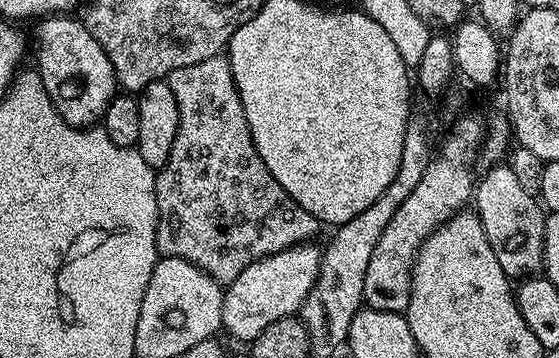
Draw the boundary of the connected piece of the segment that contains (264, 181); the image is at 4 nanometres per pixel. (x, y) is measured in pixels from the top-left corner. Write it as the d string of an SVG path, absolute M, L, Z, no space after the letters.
M228 57L208 58L199 60L199 64L187 64L187 68L175 68L167 81L171 92L175 92L179 128L171 156L157 174L158 255L185 260L210 274L216 282L228 284L243 268L260 258L312 243L319 229L318 220L287 196L275 176L271 176L267 164L263 164L253 143Z

